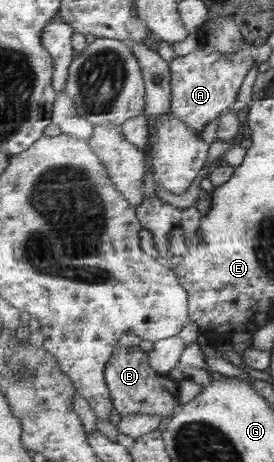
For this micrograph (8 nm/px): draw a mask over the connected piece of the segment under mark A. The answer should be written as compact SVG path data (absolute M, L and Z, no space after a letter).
M243 42L243 48L231 56L225 56L216 47L206 44L198 45L191 53L183 57L175 57L170 62L172 72L172 98L169 116L174 116L186 121L188 127L200 134L210 122L214 122L228 108L238 100L238 92L256 64L252 56L252 48L248 42Z

